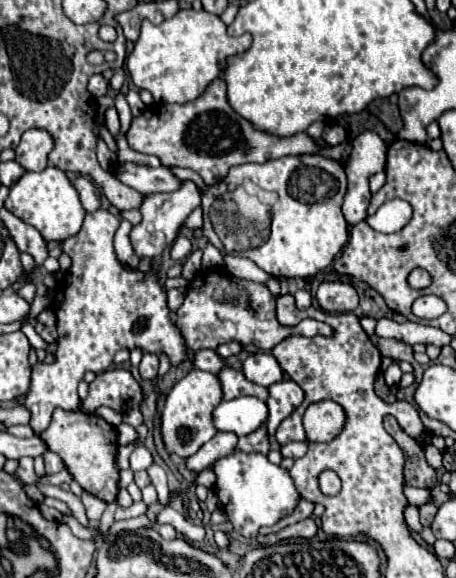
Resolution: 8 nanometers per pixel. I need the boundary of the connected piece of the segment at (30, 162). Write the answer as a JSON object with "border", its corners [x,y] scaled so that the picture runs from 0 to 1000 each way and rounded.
{"border":[[[70,221],[48,232],[48,242],[35,256],[35,280],[66,294],[92,298],[105,284],[105,266],[118,260],[118,239],[105,225]]]}

